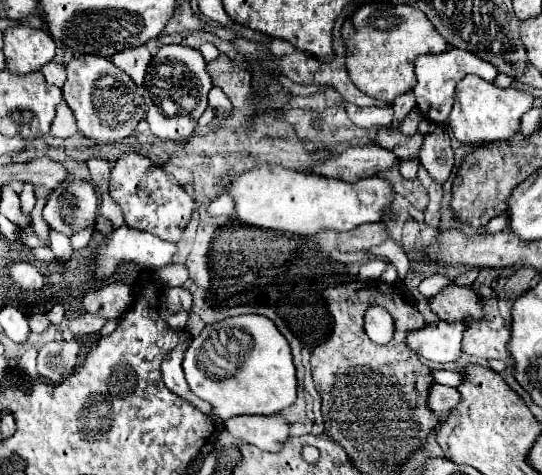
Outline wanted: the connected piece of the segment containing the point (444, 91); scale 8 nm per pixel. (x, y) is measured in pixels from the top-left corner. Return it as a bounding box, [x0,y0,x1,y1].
[414,49,498,125]

